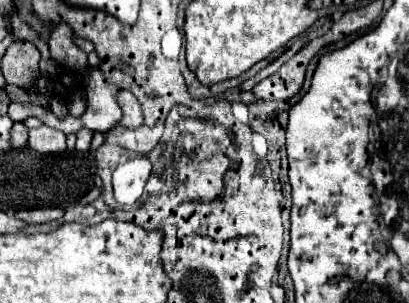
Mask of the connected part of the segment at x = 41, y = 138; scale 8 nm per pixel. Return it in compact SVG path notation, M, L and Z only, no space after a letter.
M40 125L38 129L30 129L28 145L38 153L66 151L66 135L48 125Z

